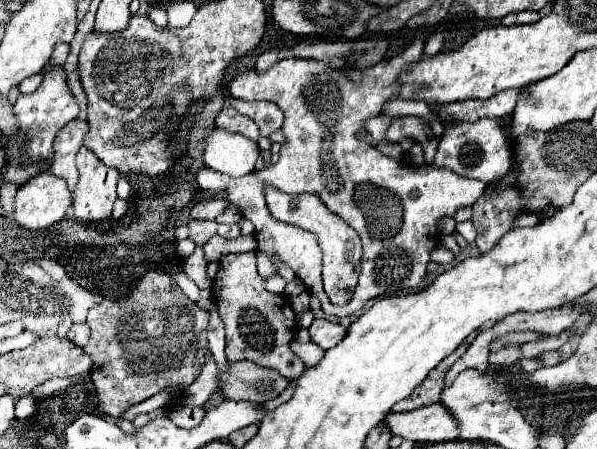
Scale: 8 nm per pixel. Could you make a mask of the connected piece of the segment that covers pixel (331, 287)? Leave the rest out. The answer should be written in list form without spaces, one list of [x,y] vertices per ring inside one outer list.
[[[269,188],[269,210],[277,220],[283,220],[287,224],[301,226],[317,236],[319,248],[323,252],[323,286],[333,304],[345,304],[353,296],[353,288],[357,286],[359,276],[359,262],[361,262],[361,240],[353,228],[349,228],[341,218],[327,212],[327,208],[321,204],[321,200],[313,194],[301,194],[293,198],[291,194],[279,192]]]

